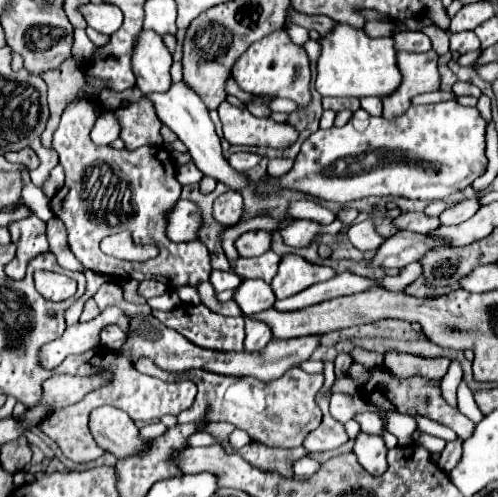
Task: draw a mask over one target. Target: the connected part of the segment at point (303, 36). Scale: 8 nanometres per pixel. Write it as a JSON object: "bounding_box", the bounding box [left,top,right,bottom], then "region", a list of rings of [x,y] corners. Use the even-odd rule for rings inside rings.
{"bounding_box":[284,23,308,45],"region":[[[284,23],[284,29],[286,29],[286,33],[288,33],[288,37],[290,37],[292,43],[304,45],[308,41],[308,31],[306,29],[302,29],[302,27],[294,25],[294,23]]]}

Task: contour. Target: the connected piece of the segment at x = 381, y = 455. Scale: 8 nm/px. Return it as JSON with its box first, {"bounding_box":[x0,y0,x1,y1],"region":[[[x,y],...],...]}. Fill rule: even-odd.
{"bounding_box":[352,431,388,475],"region":[[[360,431],[354,439],[352,453],[356,455],[358,463],[370,473],[370,475],[382,475],[388,469],[386,463],[386,445],[380,435],[370,435]]]}

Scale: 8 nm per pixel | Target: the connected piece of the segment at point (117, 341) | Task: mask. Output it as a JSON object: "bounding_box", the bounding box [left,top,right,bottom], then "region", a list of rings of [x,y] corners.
{"bounding_box":[100,325,126,351],"region":[[[110,325],[100,333],[100,345],[104,349],[108,349],[108,351],[116,351],[124,343],[124,339],[126,339],[124,331],[120,327],[116,327],[116,325]]]}

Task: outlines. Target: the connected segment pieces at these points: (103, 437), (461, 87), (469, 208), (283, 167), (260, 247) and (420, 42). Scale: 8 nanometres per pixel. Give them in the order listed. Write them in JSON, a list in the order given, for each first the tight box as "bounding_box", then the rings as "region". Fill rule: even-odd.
[{"bounding_box":[90,407,146,457],"region":[[[98,407],[90,413],[90,431],[106,453],[116,457],[128,457],[138,453],[146,441],[140,439],[134,421],[114,407]]]},{"bounding_box":[452,81,482,97],"region":[[[456,81],[456,83],[452,85],[452,91],[454,91],[456,95],[472,95],[472,97],[480,97],[480,95],[482,95],[476,85],[472,85],[472,83],[462,83],[462,81]]]},{"bounding_box":[440,197,480,225],"region":[[[472,197],[472,199],[468,199],[468,201],[462,201],[462,203],[446,209],[446,211],[440,215],[440,223],[442,223],[442,225],[458,225],[458,223],[470,219],[470,217],[476,213],[476,209],[480,209],[480,201],[478,197]]]},{"bounding_box":[268,159,292,175],"region":[[[272,159],[268,165],[268,175],[278,175],[278,173],[286,173],[292,167],[290,159]]]},{"bounding_box":[236,231,272,257],"region":[[[248,231],[236,241],[240,257],[258,257],[270,251],[270,245],[272,245],[272,233],[268,231]]]},{"bounding_box":[394,31,432,53],"region":[[[400,31],[394,33],[394,47],[398,51],[410,51],[410,53],[424,53],[432,49],[432,41],[422,31]]]}]

